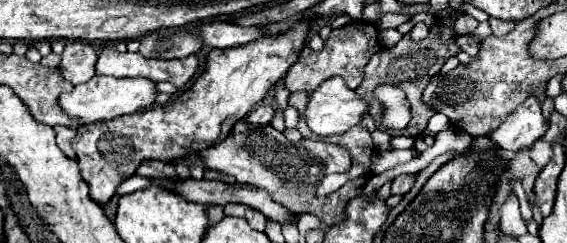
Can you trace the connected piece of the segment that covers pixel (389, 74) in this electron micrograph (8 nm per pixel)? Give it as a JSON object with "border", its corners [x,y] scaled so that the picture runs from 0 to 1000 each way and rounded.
{"border":[[[772,86],[772,95],[765,95],[765,103],[758,111],[755,152],[751,152],[748,169],[727,169],[727,160],[723,160],[723,136],[716,136],[716,144],[705,160],[702,185],[695,185],[695,193],[688,193],[688,202],[670,202],[667,218],[660,218],[656,243],[653,243],[653,259],[649,259],[646,284],[642,284],[642,300],[646,300],[646,309],[642,309],[642,333],[638,333],[638,350],[628,366],[628,383],[631,383],[638,407],[646,407],[646,416],[653,424],[653,416],[660,407],[656,374],[660,374],[663,350],[691,342],[691,350],[709,358],[709,366],[716,374],[716,391],[720,391],[720,416],[727,424],[727,498],[723,498],[723,514],[709,539],[709,547],[720,556],[720,564],[737,564],[737,556],[744,556],[748,531],[751,531],[751,514],[755,514],[755,490],[765,473],[765,457],[762,457],[758,440],[751,440],[751,424],[744,416],[744,374],[748,374],[748,358],[755,350],[755,325],[762,325],[765,309],[776,300],[776,284],[780,284],[780,267],[787,259],[787,243],[794,243],[794,235],[801,235],[801,226],[808,226],[808,218],[815,210],[815,202],[804,185],[804,136],[797,136],[797,152],[794,152],[790,169],[783,169],[783,177],[776,169],[780,119],[783,119],[783,103]]]}

